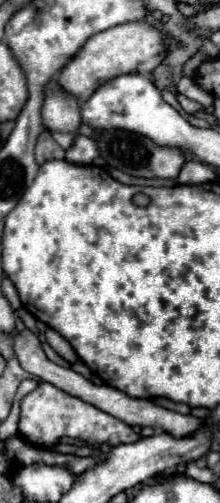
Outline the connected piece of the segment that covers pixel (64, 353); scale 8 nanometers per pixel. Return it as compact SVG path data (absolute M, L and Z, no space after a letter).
M47 328L47 332L45 332L45 338L47 338L47 342L49 342L49 346L63 358L63 360L67 360L69 364L75 364L79 358L77 358L77 354L75 354L75 350L71 348L71 344L61 336L61 334L57 334L55 330L51 330L51 328Z

